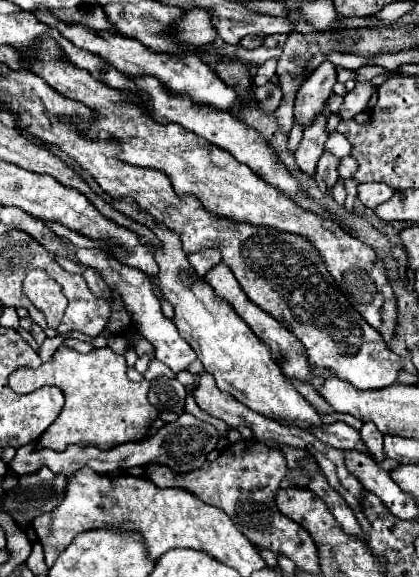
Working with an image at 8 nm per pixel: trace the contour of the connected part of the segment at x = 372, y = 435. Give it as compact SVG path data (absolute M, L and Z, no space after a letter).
M364 423L362 429L360 429L360 435L362 435L362 441L368 445L368 453L376 459L376 461L382 461L384 459L384 453L382 453L382 433L376 429L374 423Z

